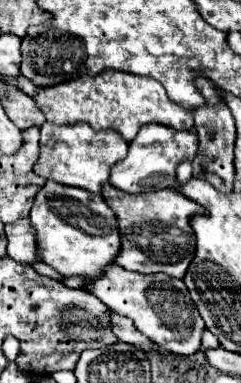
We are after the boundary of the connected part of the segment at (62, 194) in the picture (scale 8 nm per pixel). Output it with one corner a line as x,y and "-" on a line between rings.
51,179
37,193
29,221
37,233
37,257
63,277
97,277
121,245
115,215
99,195

